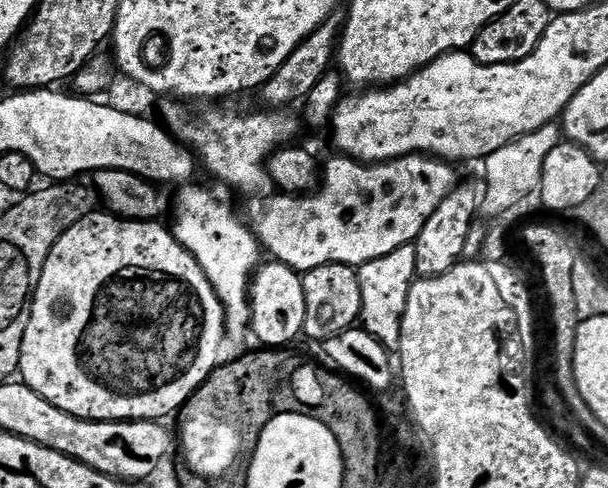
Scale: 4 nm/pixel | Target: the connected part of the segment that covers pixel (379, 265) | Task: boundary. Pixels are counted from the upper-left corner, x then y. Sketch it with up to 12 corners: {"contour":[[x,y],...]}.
{"contour":[[416,249],[357,268],[361,326],[397,348]]}

